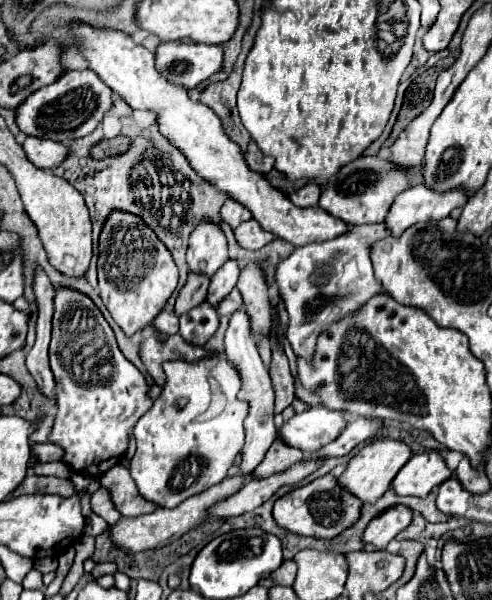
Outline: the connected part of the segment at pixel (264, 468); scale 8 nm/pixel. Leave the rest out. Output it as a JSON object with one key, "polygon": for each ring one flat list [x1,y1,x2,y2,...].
{"polygon":[[275,440,273,446,267,450,263,462,255,468,253,478,267,478,271,474,283,472,303,458,305,454,299,448,289,448,287,444,283,444,283,440]]}

